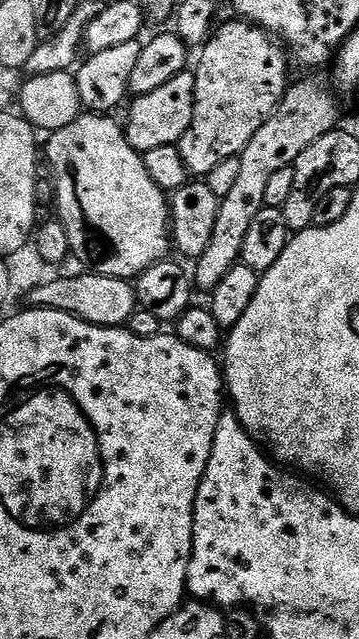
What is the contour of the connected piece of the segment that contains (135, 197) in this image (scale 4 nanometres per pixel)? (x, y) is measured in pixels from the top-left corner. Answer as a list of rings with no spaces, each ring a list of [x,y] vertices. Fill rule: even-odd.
[[[84,112],[79,115],[77,120],[73,120],[73,124],[69,124],[65,128],[54,131],[50,135],[51,138],[47,142],[47,158],[51,161],[51,170],[55,173],[53,177],[53,198],[59,202],[58,221],[63,223],[65,232],[69,236],[69,244],[71,245],[71,253],[77,259],[80,258],[84,262],[84,267],[90,268],[94,273],[101,276],[113,276],[114,278],[126,278],[134,280],[139,277],[141,272],[145,272],[149,268],[153,268],[153,264],[164,261],[168,257],[167,253],[172,253],[173,243],[171,240],[171,212],[169,209],[168,195],[161,188],[157,188],[157,184],[153,184],[153,176],[149,176],[149,172],[143,163],[143,154],[138,150],[134,150],[129,144],[124,127],[114,122],[114,117],[104,116],[94,112]]]

